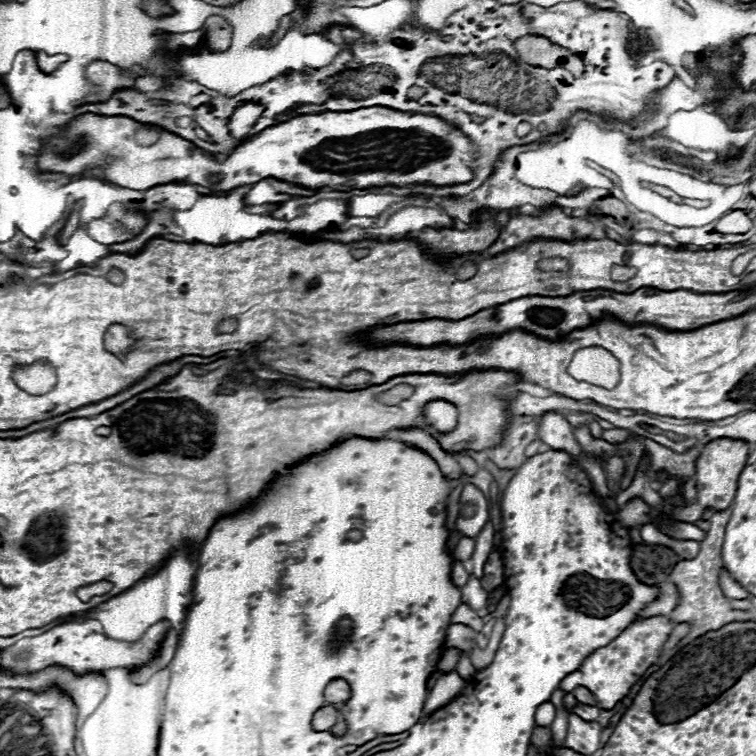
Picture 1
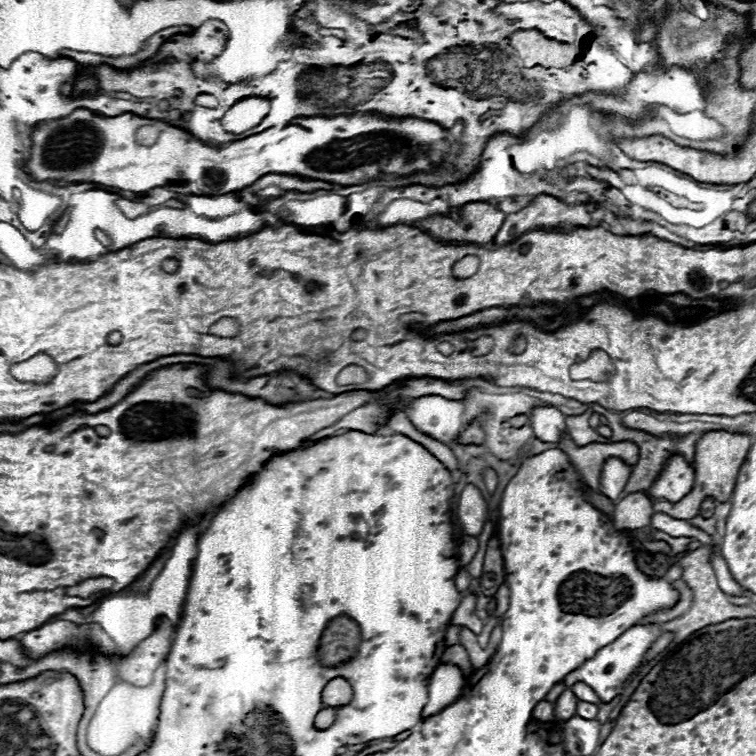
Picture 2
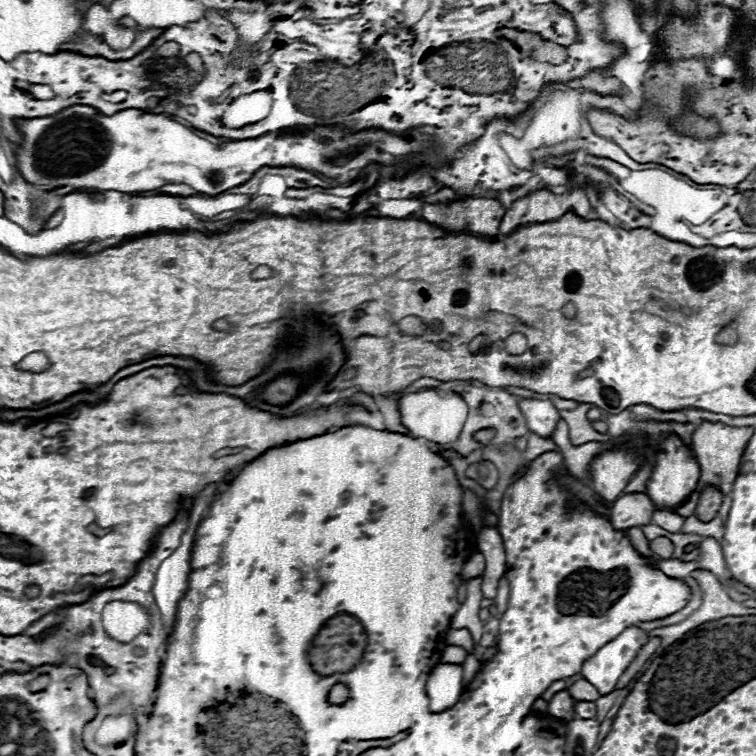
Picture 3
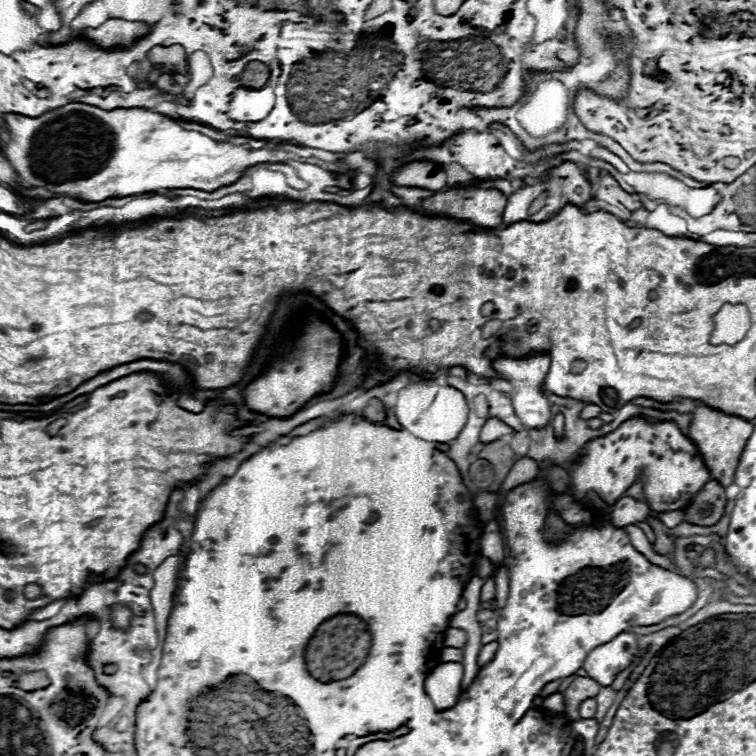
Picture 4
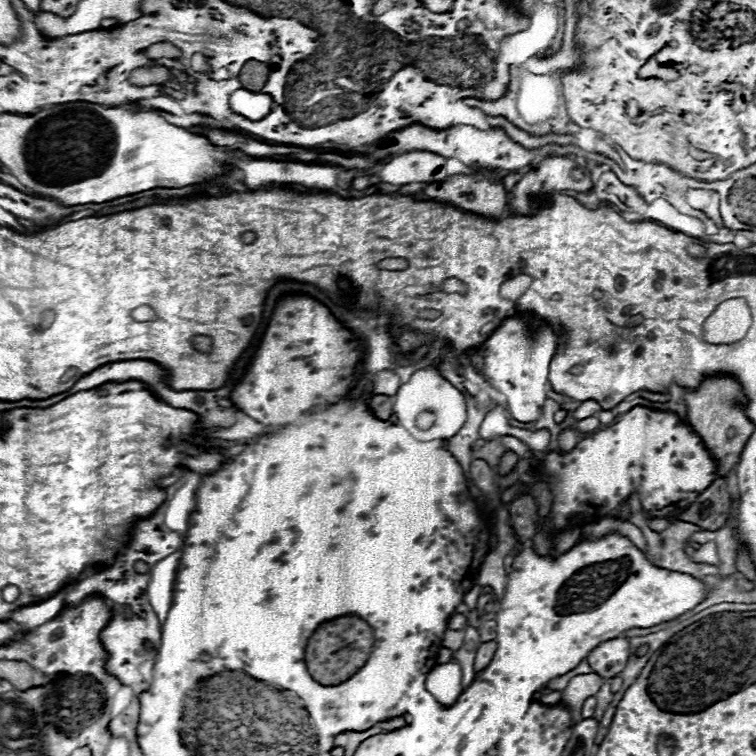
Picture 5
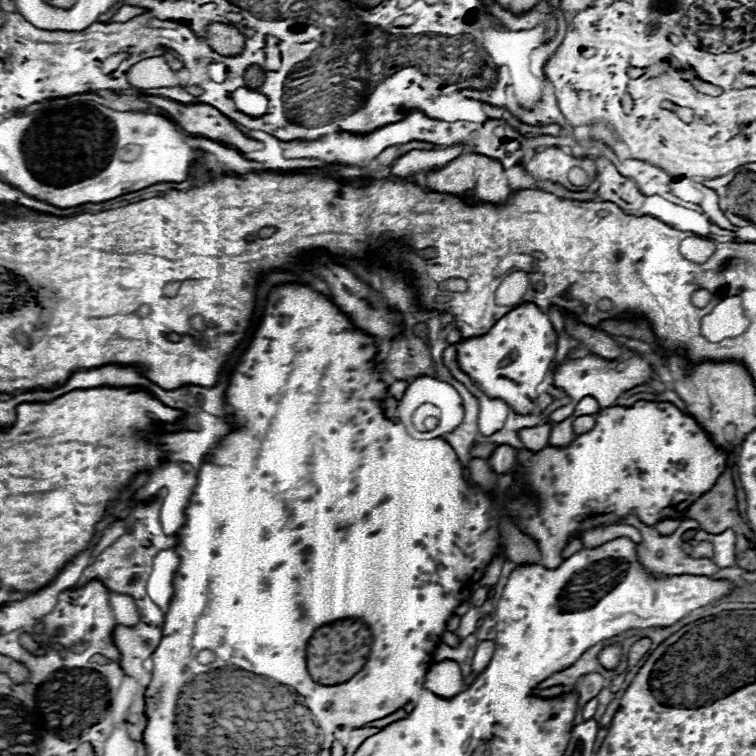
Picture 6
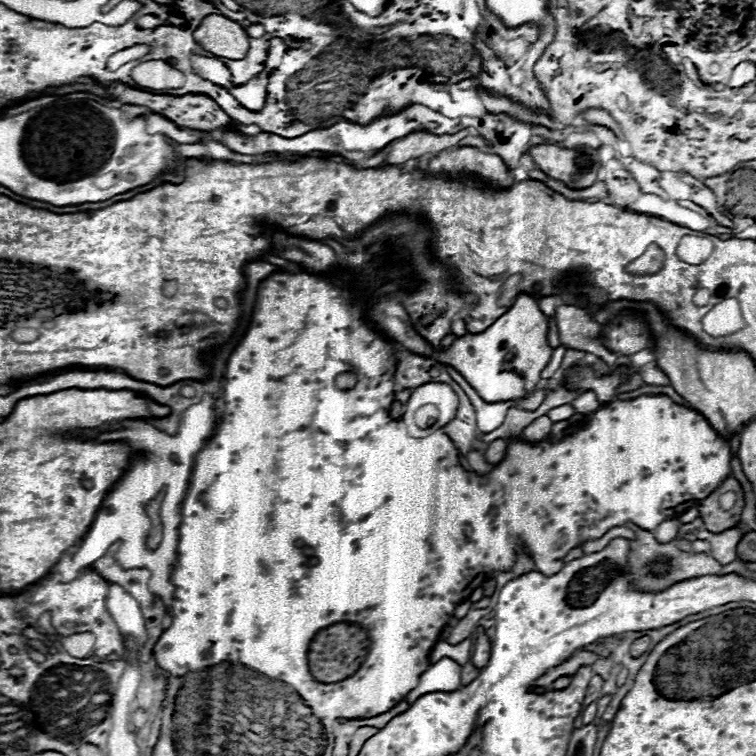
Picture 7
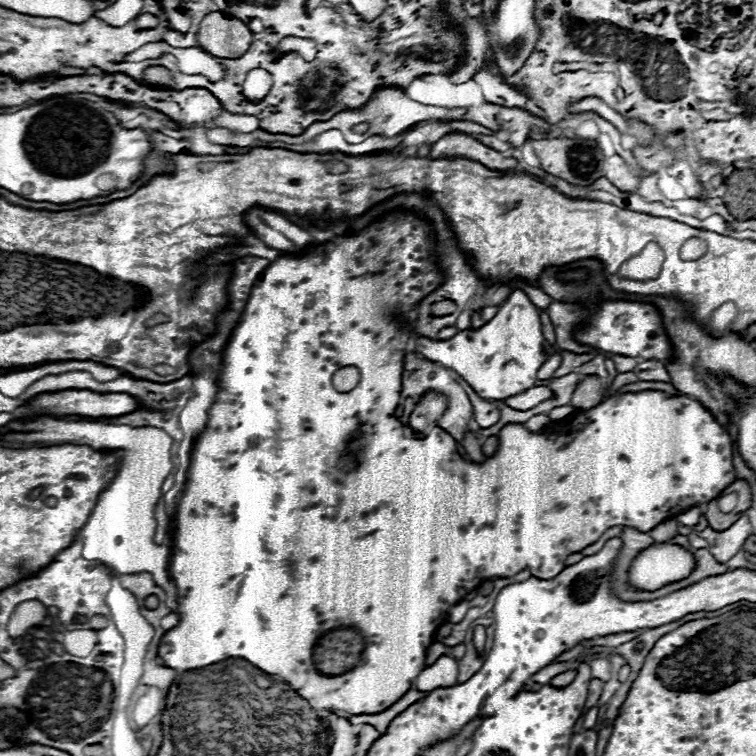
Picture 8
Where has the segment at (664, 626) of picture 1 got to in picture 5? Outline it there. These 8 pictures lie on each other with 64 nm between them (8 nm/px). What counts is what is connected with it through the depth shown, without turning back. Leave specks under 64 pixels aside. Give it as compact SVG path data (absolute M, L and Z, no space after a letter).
M620 636L620 638L608 640L608 642L596 646L588 654L586 660L588 660L588 666L592 668L594 674L608 680L608 678L614 678L616 674L620 674L626 668L630 654L632 654L630 640Z

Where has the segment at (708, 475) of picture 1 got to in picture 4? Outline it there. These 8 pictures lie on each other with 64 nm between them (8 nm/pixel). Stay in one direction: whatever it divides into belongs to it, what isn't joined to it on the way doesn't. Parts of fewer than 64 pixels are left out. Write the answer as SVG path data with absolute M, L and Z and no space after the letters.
M700 404L696 414L692 416L692 424L690 424L688 436L696 444L700 456L702 456L708 472L710 472L710 478L720 482L724 488L730 486L732 480L734 480L740 454L742 454L748 438L752 436L752 430L754 430L754 426L750 422L746 422L744 418L718 412L714 408L708 408L706 404Z

